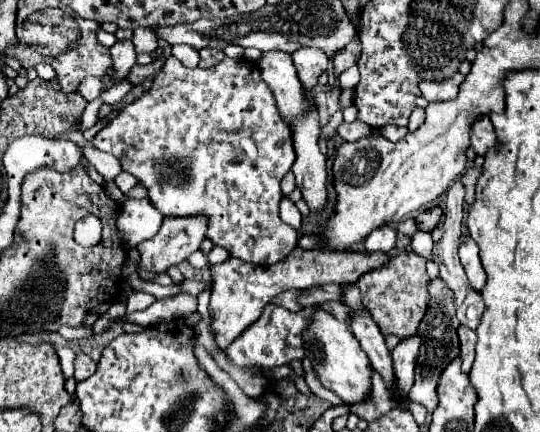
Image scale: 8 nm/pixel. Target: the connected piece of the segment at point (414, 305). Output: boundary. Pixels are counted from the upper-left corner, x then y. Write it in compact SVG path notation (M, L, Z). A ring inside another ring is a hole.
M401 252L381 268L369 270L357 280L357 286L361 288L363 306L371 312L371 318L375 320L383 336L393 334L399 340L415 336L423 312L427 310L429 276L425 270L425 262L427 260L415 252Z

